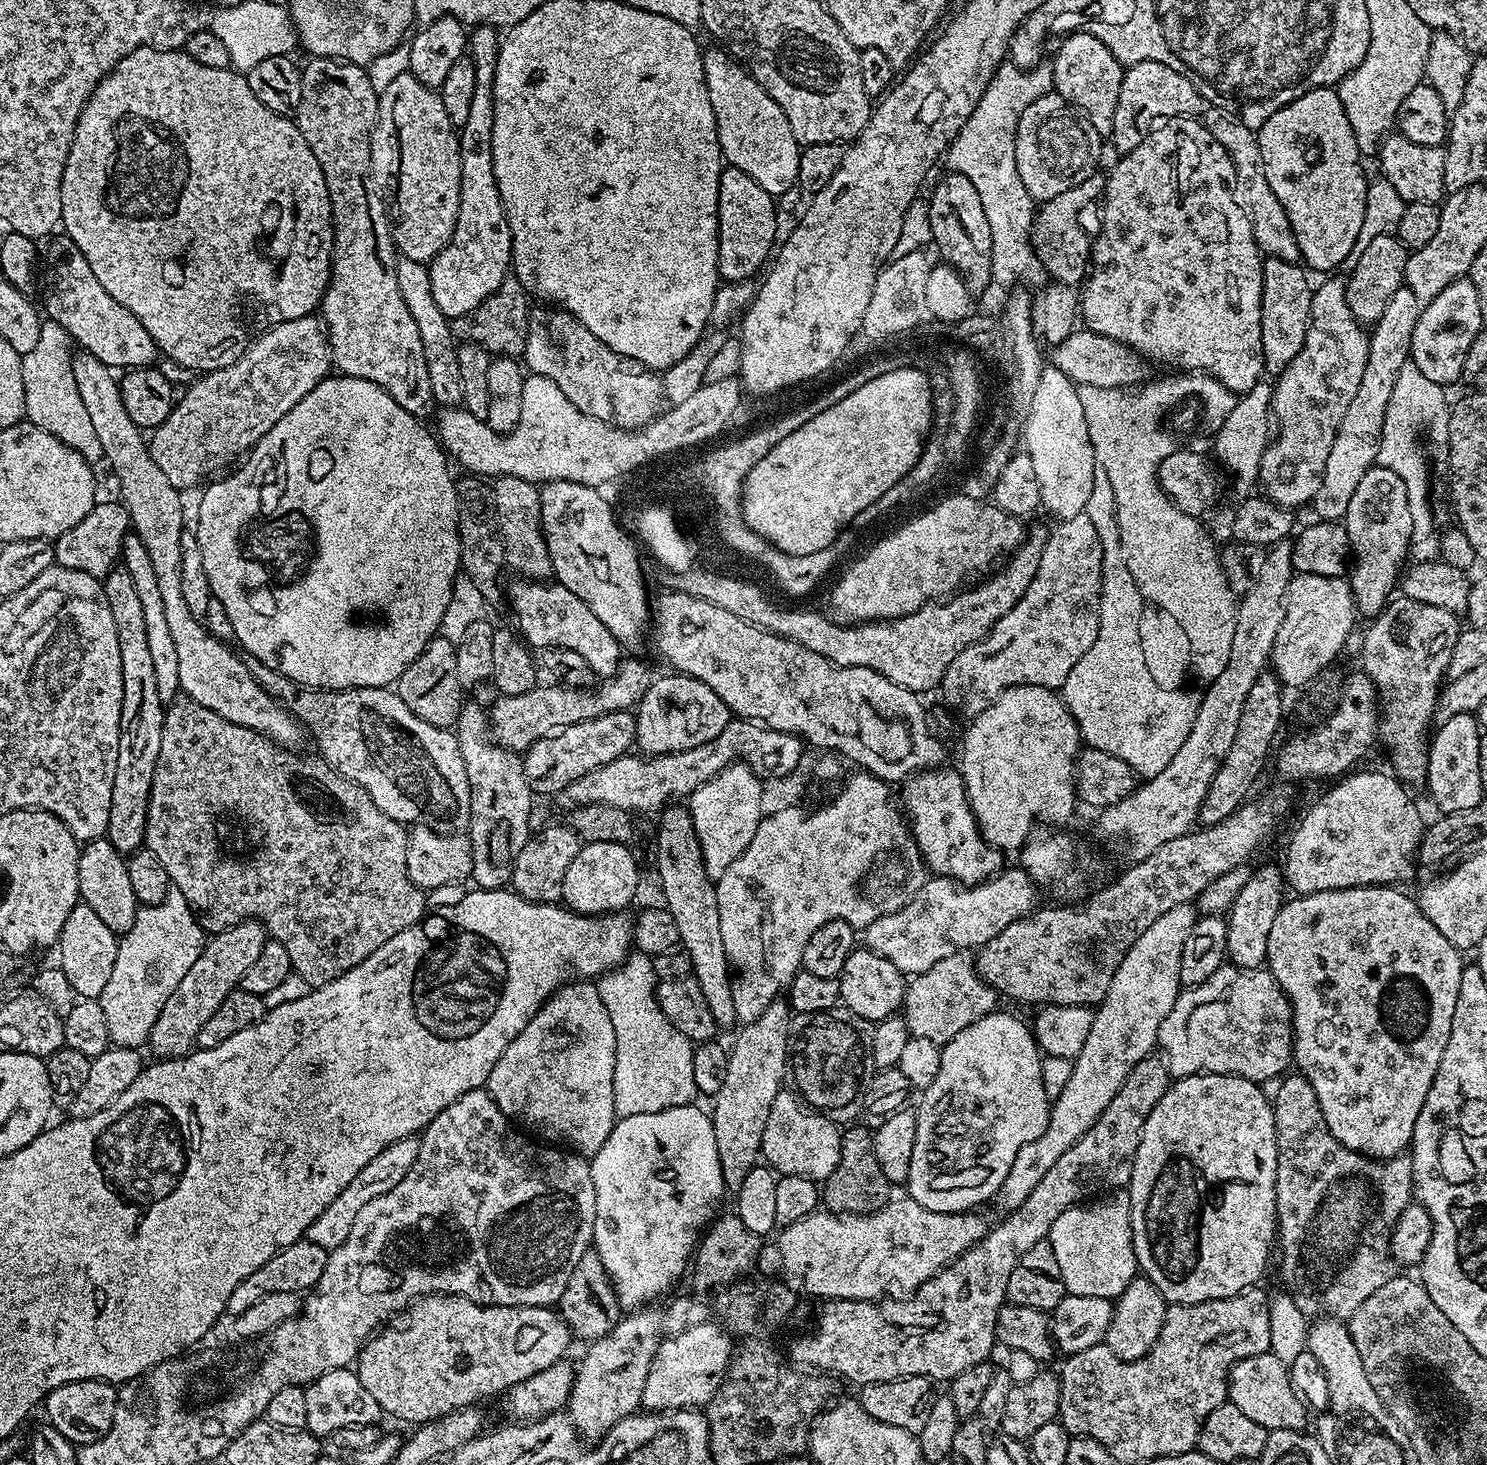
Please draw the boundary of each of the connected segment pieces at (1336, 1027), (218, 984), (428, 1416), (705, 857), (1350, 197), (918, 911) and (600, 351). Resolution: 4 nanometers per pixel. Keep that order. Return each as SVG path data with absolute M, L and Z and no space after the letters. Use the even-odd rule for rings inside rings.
M1371 887L1343 888L1342 890L1330 890L1329 892L1315 892L1309 896L1297 895L1295 898L1292 898L1296 900L1289 899L1281 904L1278 910L1278 918L1274 918L1274 926L1270 929L1268 959L1266 961L1268 971L1272 973L1272 977L1278 982L1278 986L1283 990L1286 998L1292 1005L1292 1058L1295 1067L1300 1067L1297 1068L1299 1075L1306 1077L1310 1082L1310 1086L1318 1098L1320 1113L1330 1130L1330 1134L1334 1134L1334 1138L1338 1138L1338 1142L1350 1149L1351 1152L1361 1152L1363 1156L1370 1156L1373 1160L1388 1160L1391 1156L1401 1155L1411 1145L1412 1135L1414 1134L1414 1122L1426 1102L1426 1094L1430 1094L1430 1086L1434 1082L1434 1074L1438 1070L1438 1062L1442 1062L1442 1050L1446 1050L1446 1042L1450 1038L1450 1022L1454 1018L1454 1005L1458 1003L1458 986L1462 982L1462 970L1466 967L1465 961L1460 961L1460 956L1462 956L1461 949L1456 948L1450 942L1446 942L1446 938L1438 931L1438 926L1434 926L1434 922L1430 922L1430 918L1426 918L1426 914L1422 914L1419 903L1413 897L1411 900L1406 893L1396 891L1400 890L1373 890Z
M244 920L225 932L209 935L202 954L198 954L198 958L194 958L194 966L186 970L186 978L178 982L178 990L166 998L166 1006L162 1006L158 1022L154 1022L151 1047L156 1047L160 1051L159 1055L164 1058L187 1056L193 1051L198 1030L202 1030L202 1022L207 1022L210 1014L222 1006L223 999L238 988L246 970L258 962L269 939L259 920Z
M437 1294L423 1297L407 1305L408 1320L393 1328L384 1326L360 1349L354 1361L354 1370L373 1396L378 1406L389 1417L405 1420L411 1426L419 1426L437 1420L459 1408L479 1405L487 1396L507 1393L518 1382L534 1378L546 1366L565 1359L568 1347L574 1343L568 1323L559 1311L545 1306L498 1306L497 1304L475 1304L464 1296Z
M739 762L728 768L722 769L710 782L698 786L694 794L687 797L686 807L694 824L694 834L698 838L698 846L702 852L702 862L706 868L706 874L718 878L750 846L750 838L754 838L754 830L758 830L764 808L764 788L761 777L755 776L746 764Z
M1329 86L1302 94L1302 98L1270 114L1270 118L1266 118L1266 122L1258 129L1258 135L1266 182L1270 182L1270 190L1274 190L1278 202L1282 202L1282 210L1286 210L1286 218L1298 242L1300 260L1313 273L1328 272L1331 268L1338 267L1347 256L1351 257L1354 253L1354 242L1358 242L1358 234L1362 230L1366 214L1369 186L1369 181L1364 180L1364 164L1360 161L1363 160L1362 154L1358 150L1354 130L1350 130L1339 91Z
M1019 866L1005 867L995 878L971 886L962 884L959 880L952 880L949 876L933 875L908 899L906 906L870 922L870 926L863 929L862 944L874 954L894 962L899 972L905 974L925 972L930 970L930 966L934 966L934 962L950 958L950 954L975 950L981 944L990 942L990 938L1002 934L1002 930L1010 926L1010 922L1018 922L1022 917L1029 915L1038 904L1036 892L1038 892L1037 885L1032 883L1027 872Z
M536 306L528 313L528 333L526 334L526 346L524 347L523 363L526 365L527 371L534 376L545 376L554 382L558 382L558 390L562 390L562 394L566 394L566 398L570 398L570 402L574 402L574 406L578 406L578 410L582 410L582 414L598 418L607 424L615 424L617 428L627 428L635 430L647 426L651 420L656 419L662 411L662 405L665 403L664 386L661 377L652 370L636 370L640 372L631 372L628 368L623 368L622 358L610 346L606 346L606 342L602 342L598 338L594 338L594 334L590 334L590 330L586 330L586 326L582 326L582 322L578 322L574 317L566 311L555 306Z

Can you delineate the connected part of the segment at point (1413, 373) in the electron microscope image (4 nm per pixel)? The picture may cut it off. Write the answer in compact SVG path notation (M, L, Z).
M1404 364L1402 370L1398 370L1394 394L1390 394L1390 406L1386 406L1380 449L1376 455L1376 464L1386 470L1394 470L1394 474L1398 474L1406 486L1406 498L1410 502L1412 515L1412 543L1416 546L1428 544L1431 540L1433 543L1438 532L1438 527L1432 521L1432 504L1428 501L1428 464L1420 449L1420 431L1427 424L1434 423L1440 411L1445 411L1444 392L1445 389L1430 382L1430 378L1426 378L1416 364Z

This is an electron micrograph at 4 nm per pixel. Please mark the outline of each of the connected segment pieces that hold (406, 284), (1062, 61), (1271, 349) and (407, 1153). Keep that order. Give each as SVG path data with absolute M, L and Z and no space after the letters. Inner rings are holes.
M400 256L396 262L398 290L402 290L402 302L410 310L414 323L418 325L418 334L422 334L422 350L426 350L426 371L430 374L432 399L440 406L456 406L463 401L462 373L458 367L458 341L452 334L450 317L438 310L434 302L434 290L430 286L429 265L414 262L414 258Z
M1073 32L1065 35L1052 61L1052 87L1055 95L1066 98L1087 116L1101 138L1112 135L1114 106L1118 106L1118 90L1122 86L1126 68L1110 54L1110 50L1094 34Z
M1273 256L1264 260L1260 309L1262 310L1262 358L1265 373L1279 374L1282 370L1286 370L1286 366L1294 362L1294 354L1302 350L1314 291L1313 285L1311 283L1308 285L1307 275L1309 276L1309 273L1299 263L1279 260Z
M407 1136L386 1146L386 1150L382 1150L382 1154L374 1158L374 1162L366 1162L366 1166L362 1166L358 1178L354 1178L354 1182L350 1182L350 1186L346 1186L346 1190L342 1190L342 1194L338 1194L338 1198L334 1198L334 1202L330 1202L327 1209L322 1210L322 1214L318 1214L314 1222L310 1222L306 1239L329 1250L342 1246L346 1238L350 1238L350 1226L354 1226L354 1218L358 1218L358 1210L362 1210L366 1202L394 1190L394 1186L398 1186L398 1182L402 1182L402 1178L410 1174L418 1158L419 1149L420 1140L416 1136Z

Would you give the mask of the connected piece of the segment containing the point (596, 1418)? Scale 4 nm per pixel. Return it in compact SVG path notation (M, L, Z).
M632 1310L617 1320L605 1336L585 1347L588 1349L580 1360L580 1366L575 1367L566 1412L571 1427L577 1428L591 1442L603 1440L615 1424L641 1407L640 1399L650 1374L650 1362L662 1339L660 1312L648 1311L652 1310Z

